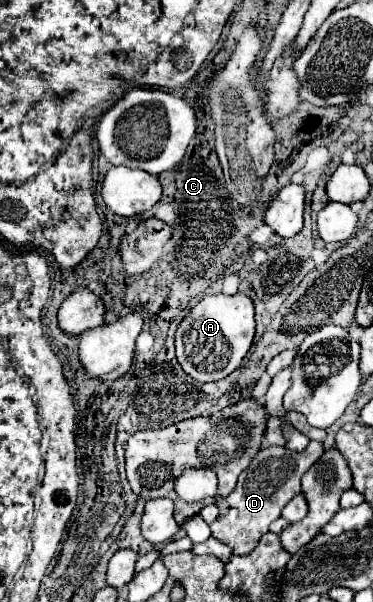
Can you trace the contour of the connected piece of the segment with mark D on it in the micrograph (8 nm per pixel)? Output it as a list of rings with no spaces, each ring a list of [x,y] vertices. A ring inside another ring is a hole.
[[[310,442],[304,452],[292,452],[282,446],[266,446],[262,448],[250,466],[238,476],[236,488],[228,496],[216,496],[216,506],[220,510],[218,518],[210,524],[212,536],[230,546],[234,554],[244,556],[256,548],[260,538],[268,532],[270,522],[280,518],[282,508],[300,492],[300,478],[304,472],[322,456],[322,442]]]

